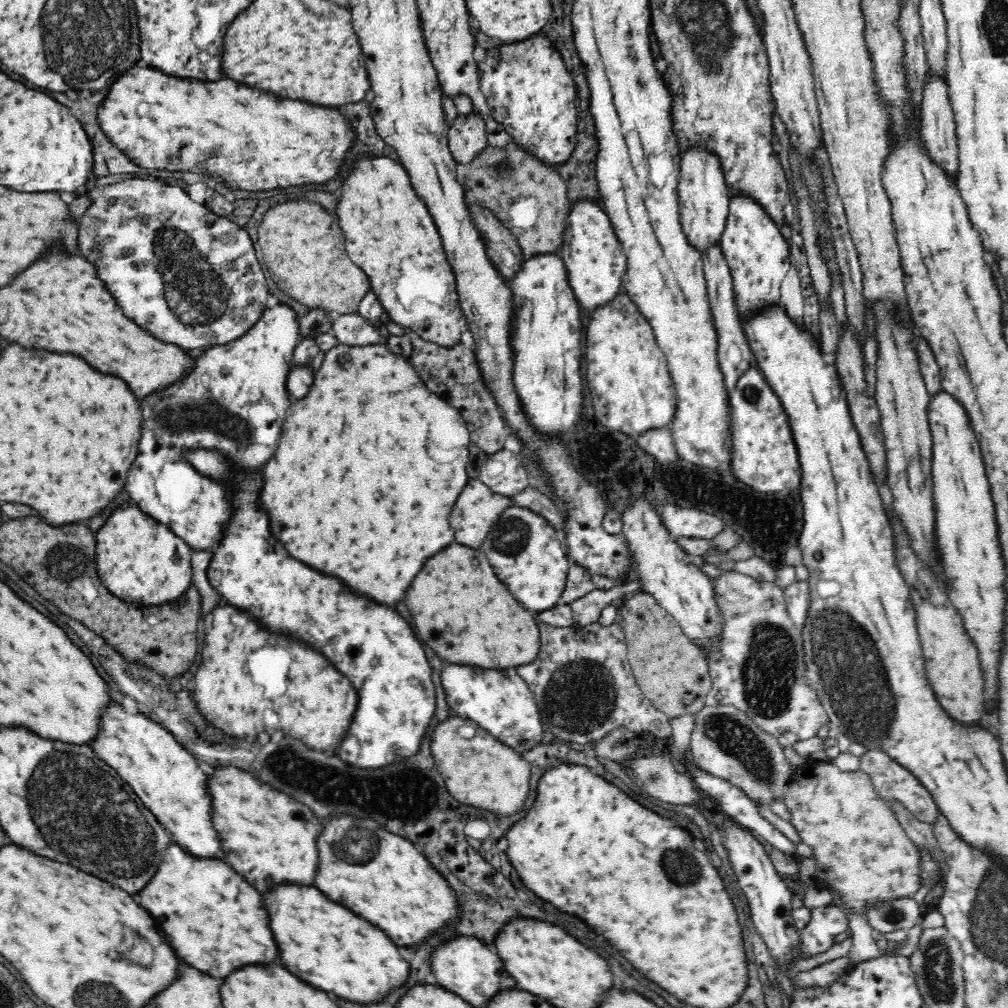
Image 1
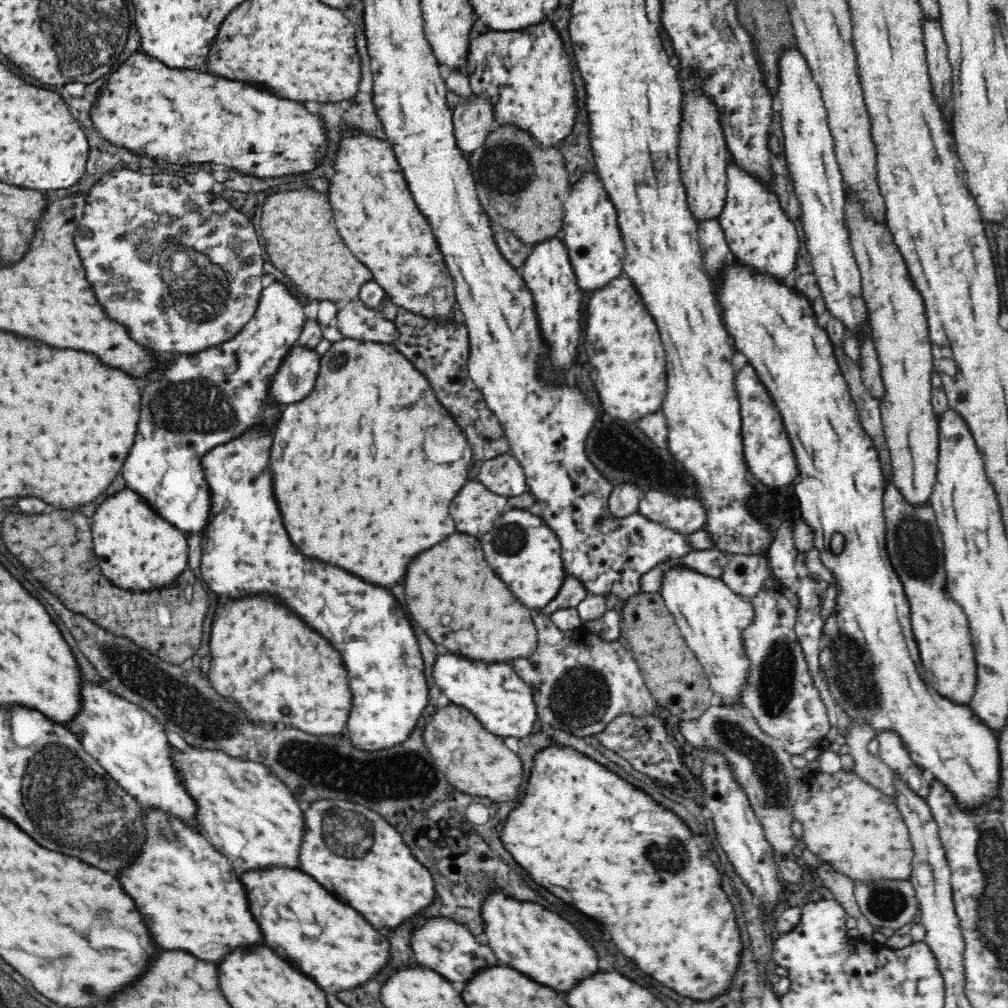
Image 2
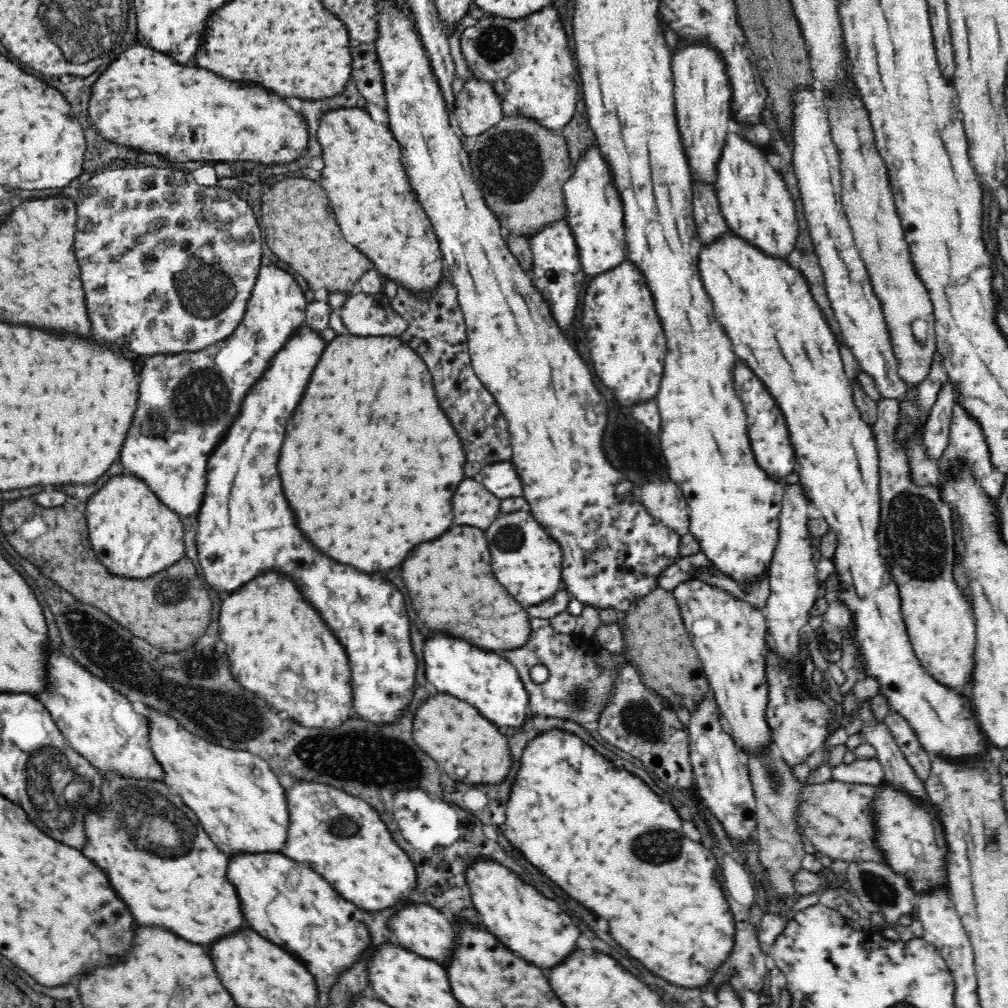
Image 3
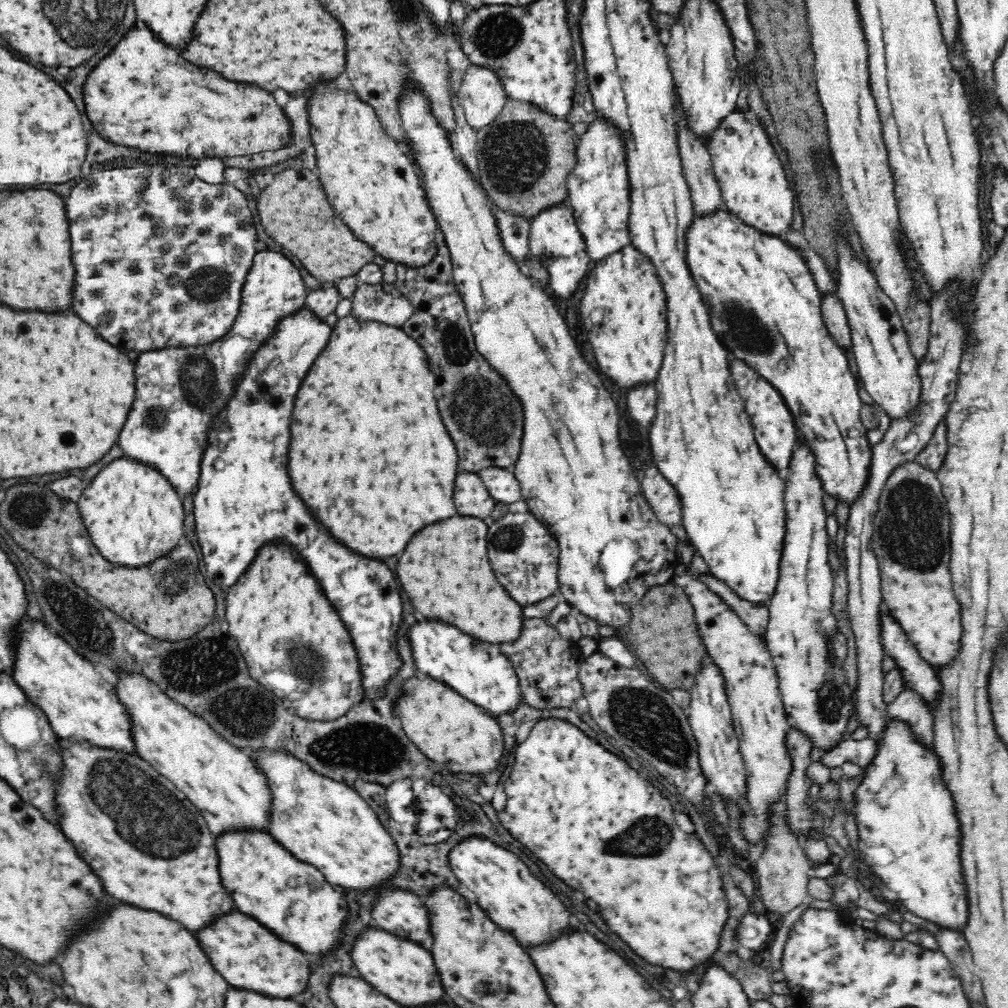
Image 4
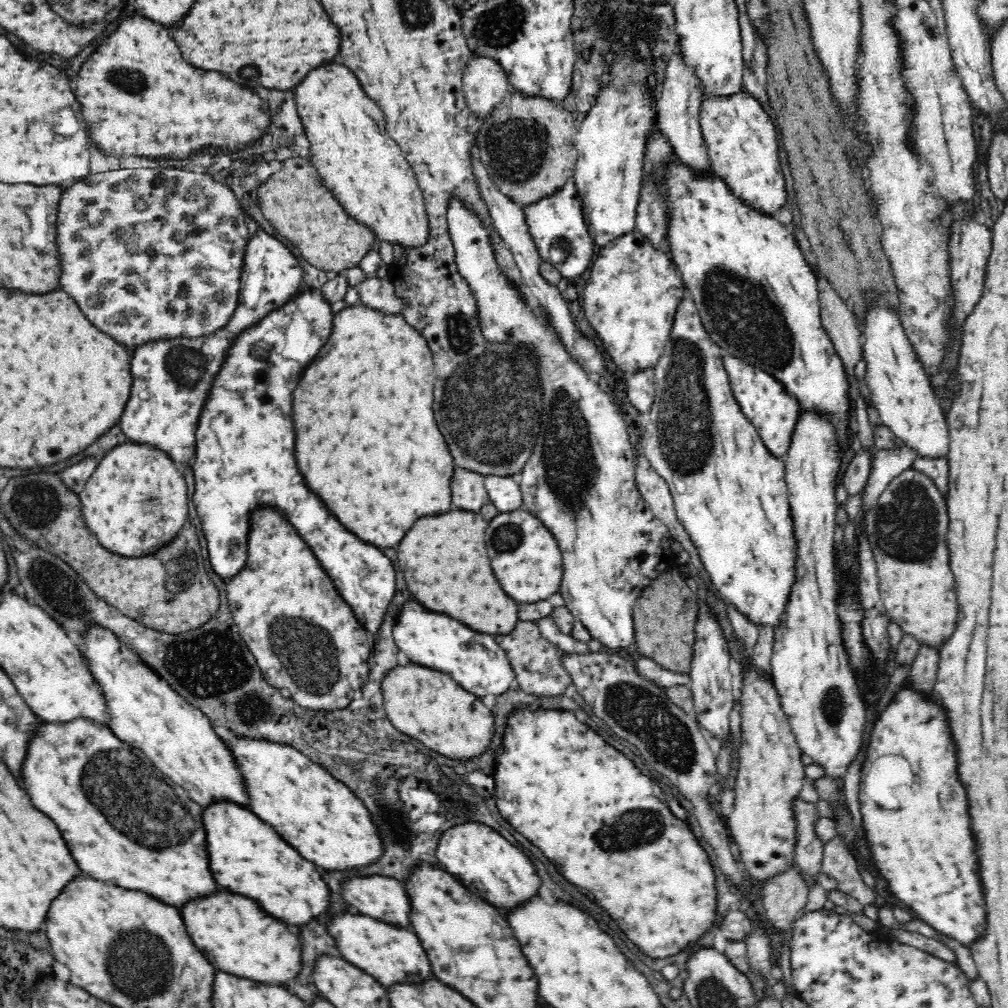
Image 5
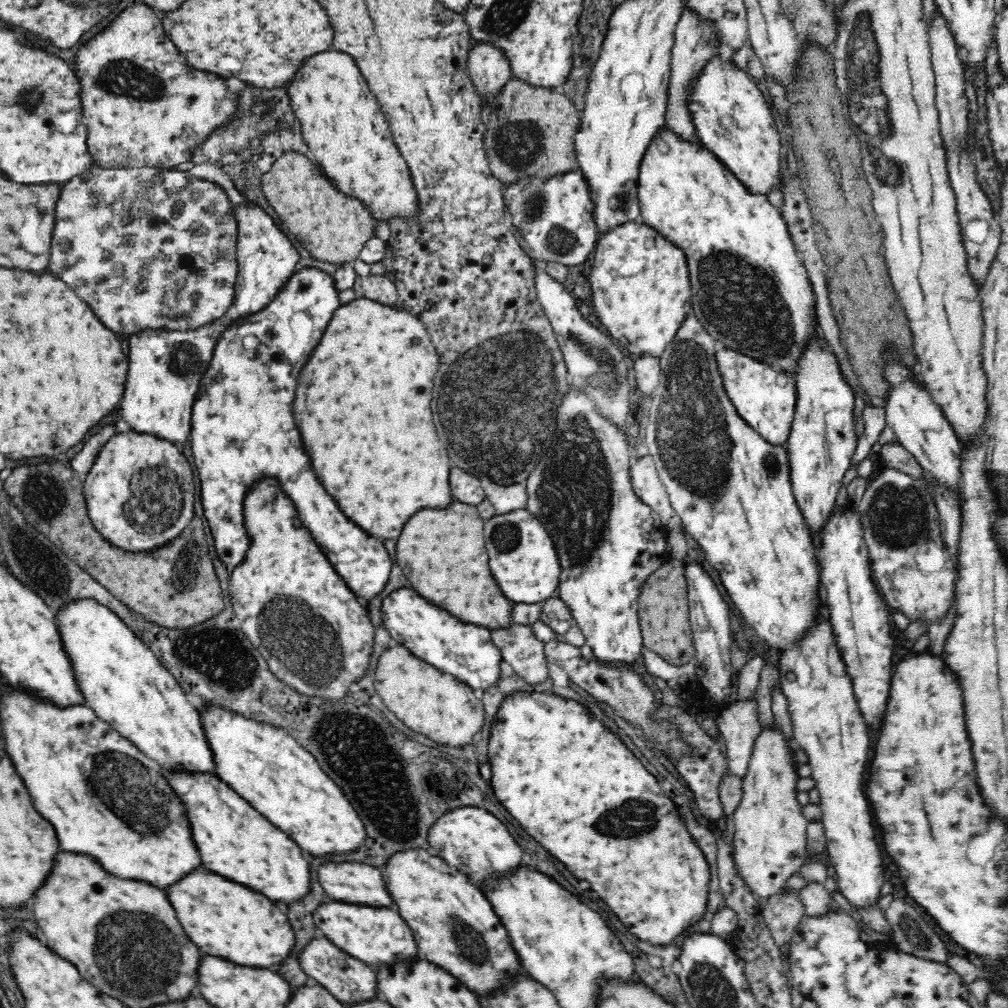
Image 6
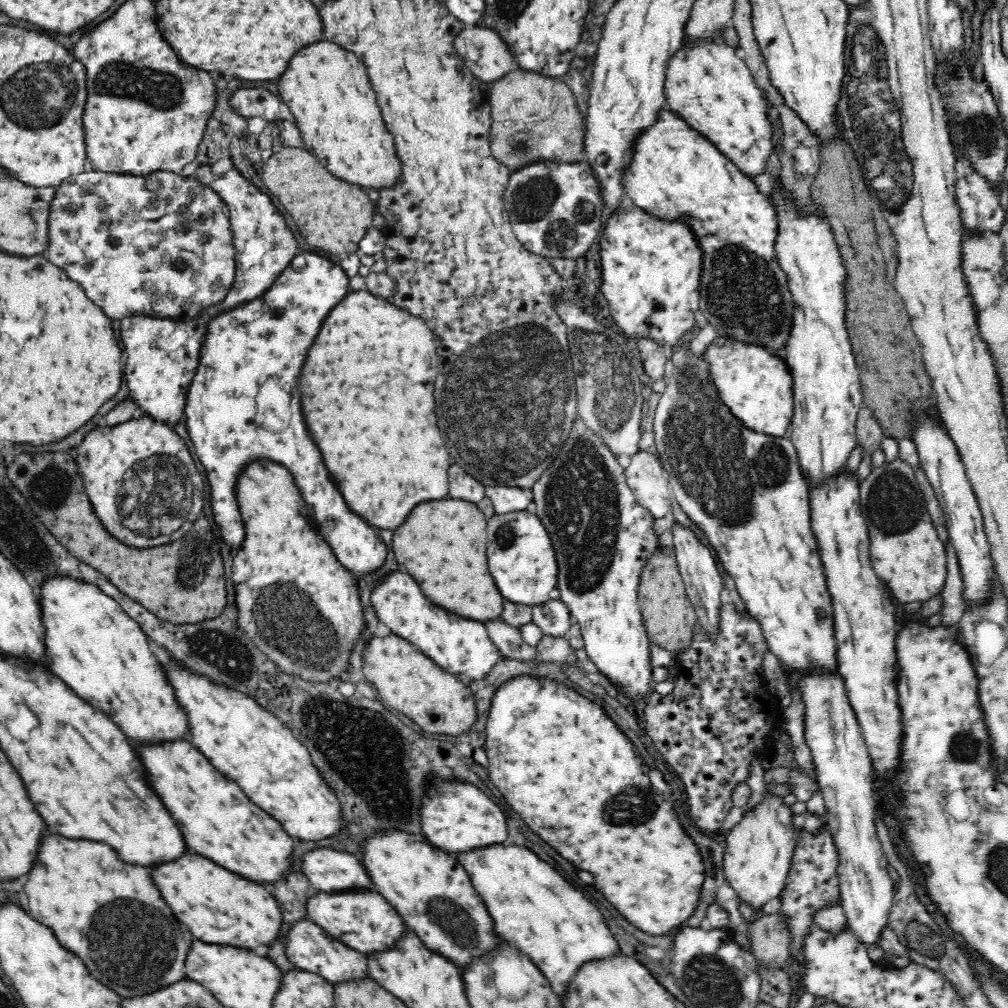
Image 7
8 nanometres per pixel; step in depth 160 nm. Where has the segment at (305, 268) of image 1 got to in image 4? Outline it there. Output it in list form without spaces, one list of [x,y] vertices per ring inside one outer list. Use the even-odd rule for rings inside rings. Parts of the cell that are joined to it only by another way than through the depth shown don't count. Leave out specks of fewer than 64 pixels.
[[[304,165],[304,176],[290,168],[278,172],[270,186],[262,189],[258,196],[258,214],[266,232],[294,256],[298,256],[304,268],[320,282],[333,282],[357,274],[369,262],[378,260],[376,251],[369,244],[358,240],[354,232],[336,220],[336,212],[330,206],[326,192],[313,165]]]

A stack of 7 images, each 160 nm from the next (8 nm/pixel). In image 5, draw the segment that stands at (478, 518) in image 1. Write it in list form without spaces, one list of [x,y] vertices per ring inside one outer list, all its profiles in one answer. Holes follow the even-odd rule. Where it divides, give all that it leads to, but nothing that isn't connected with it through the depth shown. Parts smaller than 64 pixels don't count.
[[[456,468],[452,476],[452,506],[462,510],[480,510],[488,502],[484,476]]]

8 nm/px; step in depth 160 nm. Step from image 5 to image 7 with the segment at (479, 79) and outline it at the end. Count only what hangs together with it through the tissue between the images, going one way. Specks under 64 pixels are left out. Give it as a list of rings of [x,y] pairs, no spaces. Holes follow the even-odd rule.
[[[492,27],[464,29],[455,36],[453,45],[472,74],[488,84],[514,70],[514,55],[508,43]]]

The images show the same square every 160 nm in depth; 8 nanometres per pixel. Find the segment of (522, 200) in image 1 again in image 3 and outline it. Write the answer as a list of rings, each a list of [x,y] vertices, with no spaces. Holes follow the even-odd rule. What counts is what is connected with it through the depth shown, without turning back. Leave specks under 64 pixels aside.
[[[520,114],[506,115],[500,122],[497,122],[494,126],[491,126],[488,130],[482,132],[482,134],[476,135],[473,138],[472,148],[467,150],[467,154],[469,155],[472,173],[474,180],[476,180],[476,186],[478,186],[479,190],[482,191],[487,205],[491,208],[492,213],[499,219],[500,224],[503,226],[505,231],[509,231],[511,234],[518,237],[532,237],[537,231],[540,231],[546,223],[552,223],[566,218],[568,213],[566,209],[563,186],[564,183],[568,181],[568,178],[570,178],[573,174],[572,169],[574,163],[571,160],[567,142],[562,132],[548,128],[547,126],[540,124],[540,121],[528,116]]]

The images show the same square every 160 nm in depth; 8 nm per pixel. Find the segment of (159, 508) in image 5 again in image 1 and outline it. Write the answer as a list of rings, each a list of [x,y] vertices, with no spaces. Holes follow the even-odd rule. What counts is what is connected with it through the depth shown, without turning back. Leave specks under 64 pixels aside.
[[[132,498],[114,508],[96,534],[98,574],[104,586],[124,601],[135,605],[159,605],[184,594],[191,583],[192,547],[140,509]]]

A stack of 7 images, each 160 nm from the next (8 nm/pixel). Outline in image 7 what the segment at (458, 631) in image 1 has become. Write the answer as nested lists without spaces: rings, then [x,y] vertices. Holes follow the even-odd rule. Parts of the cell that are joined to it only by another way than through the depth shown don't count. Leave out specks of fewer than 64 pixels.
[[[458,498],[420,502],[412,510],[412,514],[408,514],[404,524],[394,530],[392,548],[398,558],[398,564],[404,566],[408,574],[416,578],[416,582],[420,582],[420,588],[434,604],[472,620],[490,620],[500,616],[502,598],[486,566],[486,516],[476,508],[476,504]]]

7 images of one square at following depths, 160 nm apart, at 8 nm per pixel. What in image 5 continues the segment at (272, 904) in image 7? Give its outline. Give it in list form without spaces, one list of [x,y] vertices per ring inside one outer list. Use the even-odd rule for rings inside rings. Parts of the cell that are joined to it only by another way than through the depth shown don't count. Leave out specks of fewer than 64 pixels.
[[[218,888],[212,894],[184,902],[180,912],[192,942],[214,968],[276,985],[284,985],[300,968],[300,939],[290,932],[286,922],[268,914],[254,898]]]

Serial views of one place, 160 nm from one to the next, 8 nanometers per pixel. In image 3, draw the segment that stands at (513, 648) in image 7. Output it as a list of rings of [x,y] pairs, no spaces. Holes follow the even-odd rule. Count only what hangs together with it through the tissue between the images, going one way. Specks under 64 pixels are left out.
[[[532,618],[530,620],[532,632],[526,646],[503,650],[500,654],[504,654],[504,659],[514,665],[520,675],[528,692],[530,714],[568,718],[580,725],[594,726],[601,707],[612,690],[612,672],[599,671],[596,666],[596,650],[588,638],[559,634],[548,620]],[[536,665],[546,666],[549,672],[547,680],[543,683],[535,683],[530,677],[530,669]]]

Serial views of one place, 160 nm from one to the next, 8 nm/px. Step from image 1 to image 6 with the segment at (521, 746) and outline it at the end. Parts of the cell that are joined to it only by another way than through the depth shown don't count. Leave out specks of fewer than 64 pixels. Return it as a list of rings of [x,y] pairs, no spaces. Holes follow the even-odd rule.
[[[393,590],[382,600],[381,617],[394,643],[408,647],[417,658],[464,681],[475,692],[489,688],[498,678],[503,658],[492,643],[491,630],[460,622],[456,616],[424,600],[416,590]]]

